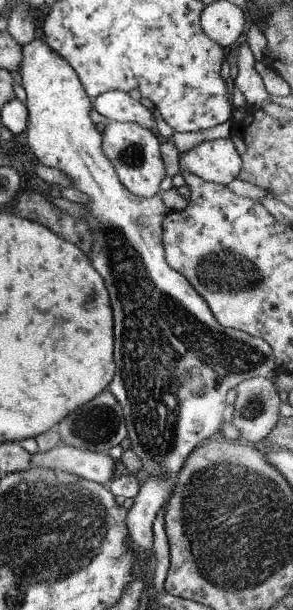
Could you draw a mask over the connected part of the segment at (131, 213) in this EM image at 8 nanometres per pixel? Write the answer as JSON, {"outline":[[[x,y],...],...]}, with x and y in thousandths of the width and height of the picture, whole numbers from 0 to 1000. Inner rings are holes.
{"outline":[[[119,59],[113,67],[89,70],[89,74],[68,74],[68,113],[61,113],[68,128],[75,133],[72,143],[89,154],[89,177],[92,177],[92,195],[89,210],[82,216],[89,218],[89,238],[102,248],[123,257],[123,264],[137,270],[157,270],[157,274],[177,274],[184,280],[198,277],[205,284],[218,284],[218,290],[239,293],[239,307],[249,310],[294,318],[300,323],[297,333],[273,333],[287,341],[294,351],[273,356],[300,375],[307,375],[307,411],[300,411],[304,431],[314,439],[348,454],[362,474],[369,474],[369,490],[375,490],[375,503],[382,503],[382,520],[386,520],[386,592],[392,600],[392,611],[375,628],[369,628],[365,638],[375,641],[379,648],[403,657],[410,669],[416,670],[416,684],[423,684],[423,700],[430,700],[430,718],[444,723],[444,736],[481,757],[481,767],[471,775],[474,784],[505,785],[505,782],[539,782],[539,779],[560,779],[567,785],[597,785],[604,782],[608,772],[621,767],[635,749],[676,733],[710,723],[717,718],[730,718],[751,713],[751,703],[758,703],[761,693],[761,677],[771,670],[768,666],[768,649],[771,641],[812,633],[812,628],[836,625],[843,620],[867,618],[901,618],[901,621],[928,623],[945,613],[935,598],[935,585],[928,584],[918,567],[901,557],[853,551],[816,541],[792,541],[785,538],[765,539],[744,530],[737,523],[724,520],[703,497],[686,490],[683,485],[669,482],[669,477],[642,466],[642,461],[587,441],[573,439],[560,428],[560,411],[553,402],[553,375],[549,364],[567,354],[570,343],[549,330],[543,318],[512,325],[478,325],[464,320],[440,316],[416,300],[403,295],[396,289],[396,280],[382,274],[375,261],[355,254],[348,248],[348,218],[331,215],[321,208],[321,202],[304,193],[304,182],[314,177],[314,164],[294,156],[294,149],[280,146],[280,139],[253,120],[253,113],[232,107],[191,84],[181,84],[157,74],[157,67],[147,62]],[[628,615],[635,615],[635,648],[648,648],[655,654],[669,654],[669,641],[676,641],[676,628],[689,631],[689,654],[703,661],[703,670],[696,674],[628,674],[621,670],[621,654],[628,654]]]}

